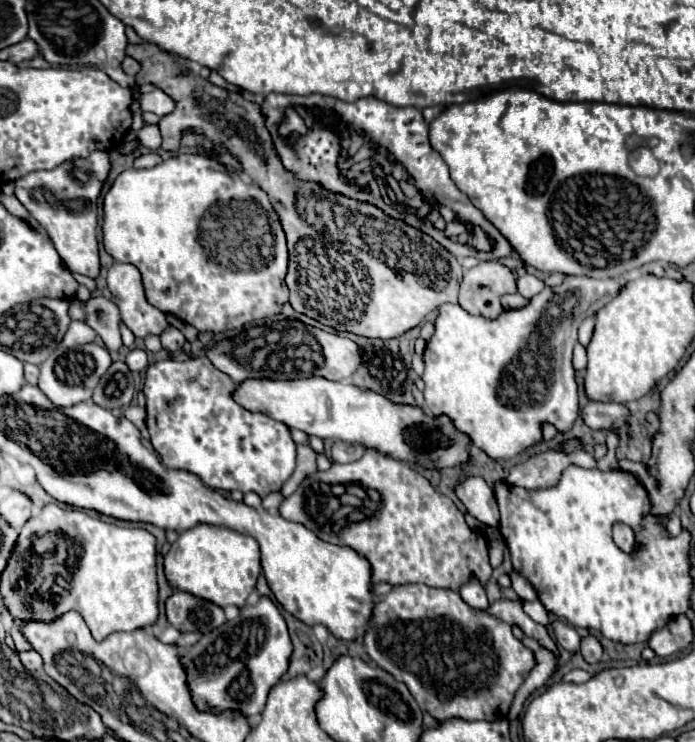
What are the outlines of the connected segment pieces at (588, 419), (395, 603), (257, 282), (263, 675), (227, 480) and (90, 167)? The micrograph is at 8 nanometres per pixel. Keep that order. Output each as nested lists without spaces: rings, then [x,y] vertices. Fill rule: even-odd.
[[[589,399],[583,407],[583,421],[591,429],[611,429],[613,425],[621,427],[627,421],[629,411],[619,403],[601,403]]]
[[[397,585],[385,599],[375,603],[375,617],[363,639],[369,657],[405,683],[423,711],[429,711],[435,719],[465,719],[465,721],[497,721],[509,713],[515,691],[525,681],[527,673],[535,667],[535,655],[513,633],[509,623],[485,615],[469,607],[459,593],[449,589],[433,589],[427,585]]]
[[[177,155],[177,157],[171,157],[171,159],[151,167],[151,169],[127,169],[115,179],[113,187],[105,195],[103,215],[105,215],[103,245],[105,245],[107,253],[115,261],[133,263],[141,271],[145,295],[147,295],[147,301],[153,307],[157,307],[163,313],[171,313],[171,315],[179,317],[183,323],[193,325],[197,331],[221,333],[221,331],[227,331],[227,329],[243,327],[245,323],[255,323],[263,317],[271,317],[271,315],[281,313],[283,303],[287,303],[287,299],[289,299],[289,291],[287,291],[287,285],[285,285],[287,263],[289,263],[287,241],[285,241],[285,233],[283,233],[283,227],[279,223],[279,217],[277,217],[277,213],[273,211],[273,207],[267,199],[267,193],[261,191],[259,187],[251,185],[251,183],[245,183],[237,173],[221,169],[221,165],[215,159],[207,159],[207,157],[201,157],[201,155]]]
[[[261,597],[255,607],[241,609],[235,621],[209,631],[201,641],[181,653],[181,663],[189,675],[193,701],[203,711],[239,709],[245,717],[263,711],[273,685],[289,669],[293,643],[287,623],[269,597]]]
[[[191,357],[191,359],[185,359],[185,361],[175,361],[175,359],[165,359],[165,361],[157,361],[157,363],[151,363],[149,367],[147,367],[147,373],[145,373],[145,385],[143,385],[143,393],[145,393],[145,399],[147,399],[147,429],[149,429],[149,435],[151,435],[151,445],[153,445],[153,449],[161,455],[161,459],[163,459],[163,463],[169,467],[169,469],[179,469],[179,471],[189,471],[189,473],[193,473],[193,475],[197,475],[199,479],[201,479],[201,483],[203,485],[207,485],[209,489],[215,489],[215,491],[241,491],[241,493],[249,493],[249,491],[255,491],[261,499],[263,497],[267,497],[269,493],[273,493],[273,491],[279,491],[281,489],[281,485],[293,475],[293,471],[295,471],[295,467],[297,467],[297,445],[295,445],[295,441],[293,441],[293,437],[291,437],[291,429],[285,425],[285,423],[281,423],[281,421],[275,421],[275,419],[271,419],[271,417],[267,417],[267,415],[263,415],[263,413],[253,413],[253,411],[247,411],[247,409],[243,409],[235,399],[233,399],[233,395],[235,395],[235,391],[237,391],[237,383],[233,381],[233,379],[229,379],[229,375],[225,375],[225,373],[221,373],[219,369],[215,369],[213,367],[213,363],[207,359],[207,357]]]
[[[93,151],[87,159],[71,159],[51,171],[33,171],[15,181],[15,197],[29,211],[29,215],[47,231],[53,239],[59,255],[67,263],[73,273],[81,273],[87,277],[99,275],[99,249],[97,249],[97,199],[101,195],[101,187],[111,171],[111,159],[107,151]],[[45,189],[55,197],[55,209],[49,209],[49,201],[45,201]]]

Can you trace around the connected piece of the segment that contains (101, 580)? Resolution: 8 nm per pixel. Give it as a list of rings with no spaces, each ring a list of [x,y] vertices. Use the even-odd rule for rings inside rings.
[[[47,503],[35,517],[29,519],[25,533],[19,535],[19,545],[3,573],[1,597],[9,611],[25,621],[51,621],[65,611],[77,609],[83,613],[97,641],[115,631],[135,631],[139,627],[153,625],[157,621],[155,537],[147,529],[129,529],[105,523],[79,507]],[[49,533],[71,537],[81,547],[79,565],[69,573],[69,589],[33,589],[31,585],[29,557],[33,555],[33,541]]]

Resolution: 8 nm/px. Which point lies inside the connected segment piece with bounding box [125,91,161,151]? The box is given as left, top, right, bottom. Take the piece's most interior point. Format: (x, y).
(149, 135)

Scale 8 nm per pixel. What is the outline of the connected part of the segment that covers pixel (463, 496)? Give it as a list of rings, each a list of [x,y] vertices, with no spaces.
[[[469,477],[457,487],[457,497],[463,501],[467,511],[487,527],[499,525],[499,511],[493,489],[481,477]]]

